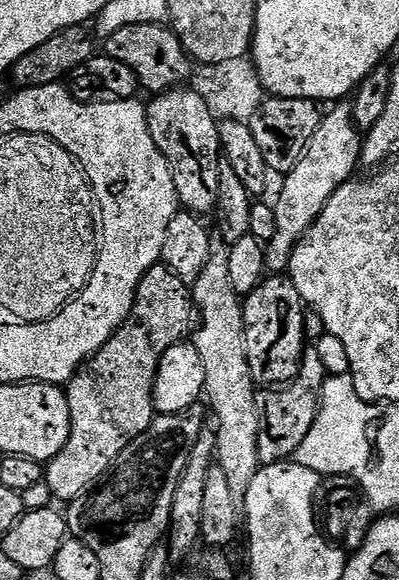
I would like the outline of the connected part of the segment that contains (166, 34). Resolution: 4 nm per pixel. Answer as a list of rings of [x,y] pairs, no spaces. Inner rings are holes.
[[[147,23],[146,25],[126,25],[126,29],[118,29],[118,33],[110,33],[102,43],[103,54],[114,57],[114,61],[122,61],[122,65],[130,65],[136,75],[137,84],[151,93],[163,93],[187,84],[193,76],[194,60],[182,45],[171,26],[163,23]]]

